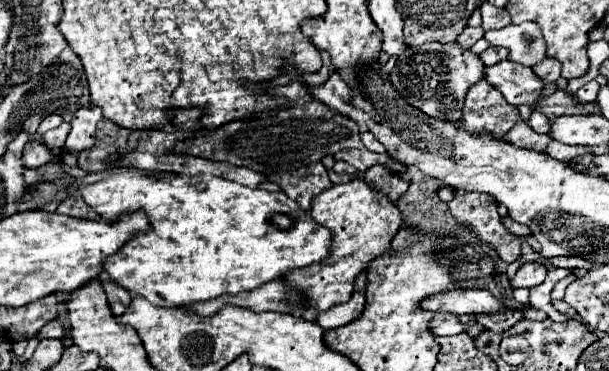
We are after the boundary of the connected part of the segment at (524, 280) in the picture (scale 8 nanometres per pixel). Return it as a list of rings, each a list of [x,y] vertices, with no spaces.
[[[538,260],[538,262],[526,262],[520,266],[520,270],[516,272],[516,276],[512,278],[512,286],[518,288],[532,288],[532,286],[538,286],[544,282],[548,274],[548,266],[544,260]]]

